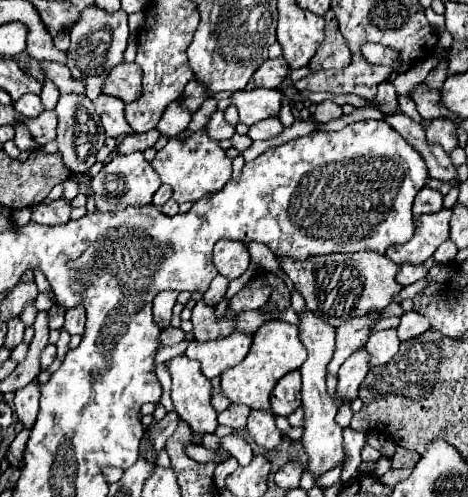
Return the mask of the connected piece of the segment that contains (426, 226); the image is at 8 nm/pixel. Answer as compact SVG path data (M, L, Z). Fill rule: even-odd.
M441 209L439 213L415 217L415 235L407 243L391 247L385 255L399 265L407 261L423 265L437 251L437 247L449 239L451 215L451 209Z

